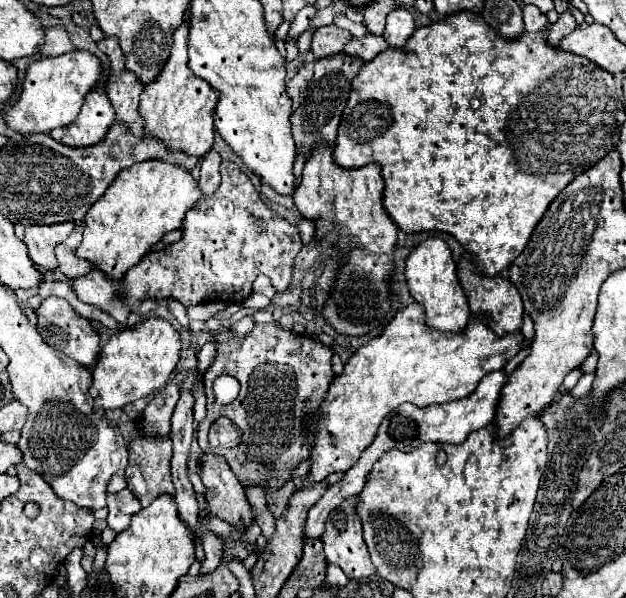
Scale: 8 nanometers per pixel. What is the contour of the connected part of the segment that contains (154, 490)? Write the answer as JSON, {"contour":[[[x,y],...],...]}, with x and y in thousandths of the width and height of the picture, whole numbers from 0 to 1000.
{"contour":[[[217,696],[208,702],[214,709],[214,719],[208,726],[204,742],[204,779],[201,779],[201,806],[208,823],[227,839],[233,849],[246,833],[252,833],[259,823],[278,826],[278,809],[272,799],[272,766],[275,766],[275,732],[268,729],[230,729],[224,722]]]}

